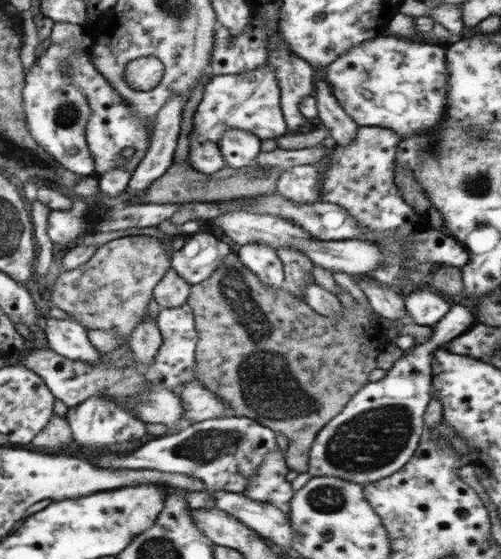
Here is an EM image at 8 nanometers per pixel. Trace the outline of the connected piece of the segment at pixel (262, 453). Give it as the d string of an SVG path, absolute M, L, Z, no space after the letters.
M242 415L212 418L192 423L178 434L156 437L124 456L112 452L88 454L88 462L100 469L152 469L182 474L202 481L210 493L222 490L242 494L247 482L256 478L264 458L278 449L276 436L270 428Z

